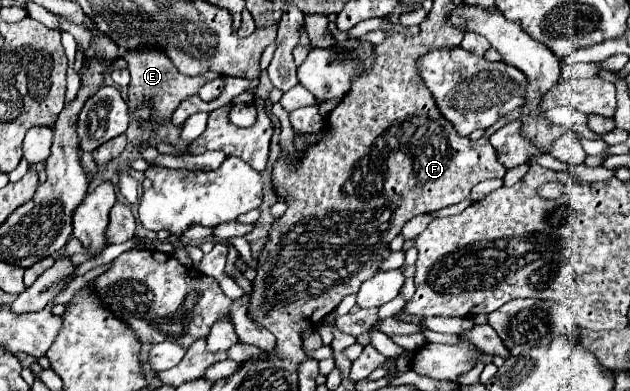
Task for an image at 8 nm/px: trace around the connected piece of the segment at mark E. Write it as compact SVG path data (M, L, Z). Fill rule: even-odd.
M154 48L142 50L142 52L126 52L126 62L128 62L130 76L132 76L130 104L138 106L138 104L142 104L142 100L146 100L148 106L150 106L150 112L160 120L168 120L184 98L188 98L192 94L198 94L198 90L206 82L216 78L216 74L212 74L212 72L202 74L202 76L194 76L194 78L184 76L178 70L174 70L174 66L166 58L166 54L162 54L160 50L154 50Z

